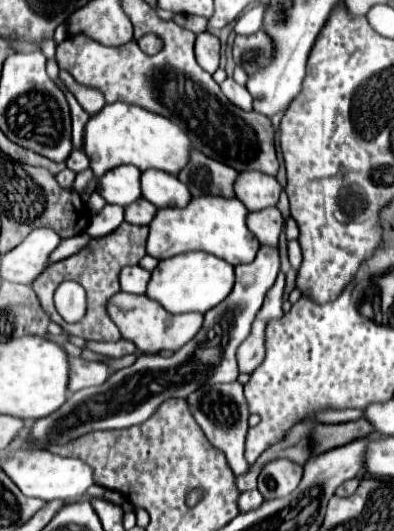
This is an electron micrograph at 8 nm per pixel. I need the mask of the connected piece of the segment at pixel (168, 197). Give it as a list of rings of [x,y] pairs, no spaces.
[[[145,170],[141,174],[141,190],[143,198],[155,204],[157,208],[185,208],[191,202],[191,192],[177,180],[173,174],[161,170]]]

